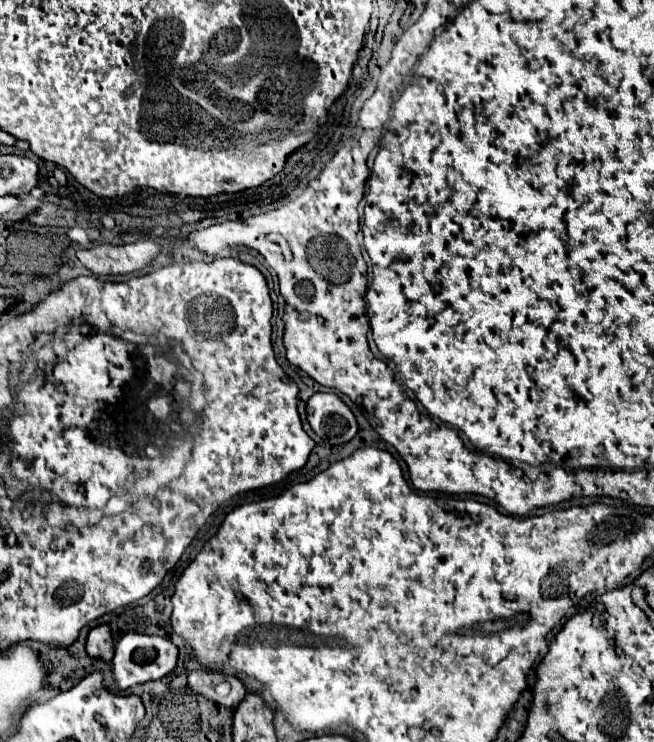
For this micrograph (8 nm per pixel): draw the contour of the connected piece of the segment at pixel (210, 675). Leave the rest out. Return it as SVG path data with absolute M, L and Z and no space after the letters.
M191 671L189 689L207 697L209 701L225 705L227 709L235 709L245 697L243 683L237 677L219 671Z

